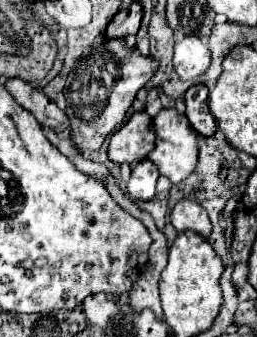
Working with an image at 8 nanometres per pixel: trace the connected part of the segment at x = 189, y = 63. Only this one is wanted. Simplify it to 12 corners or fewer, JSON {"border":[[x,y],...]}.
{"border":[[201,38],[175,42],[173,66],[181,80],[205,74],[211,52]]}

